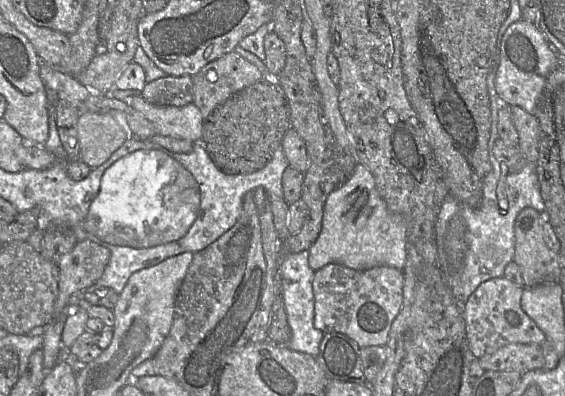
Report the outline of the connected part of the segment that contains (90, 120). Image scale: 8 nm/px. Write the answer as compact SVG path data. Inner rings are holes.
M81 112L77 120L79 159L91 169L99 167L130 137L116 120L108 114Z

